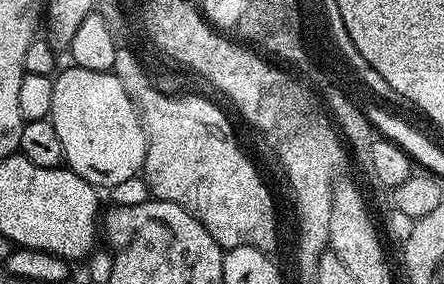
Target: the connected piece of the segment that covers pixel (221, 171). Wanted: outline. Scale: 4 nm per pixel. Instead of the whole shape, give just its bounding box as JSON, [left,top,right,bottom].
[111,48,279,252]

